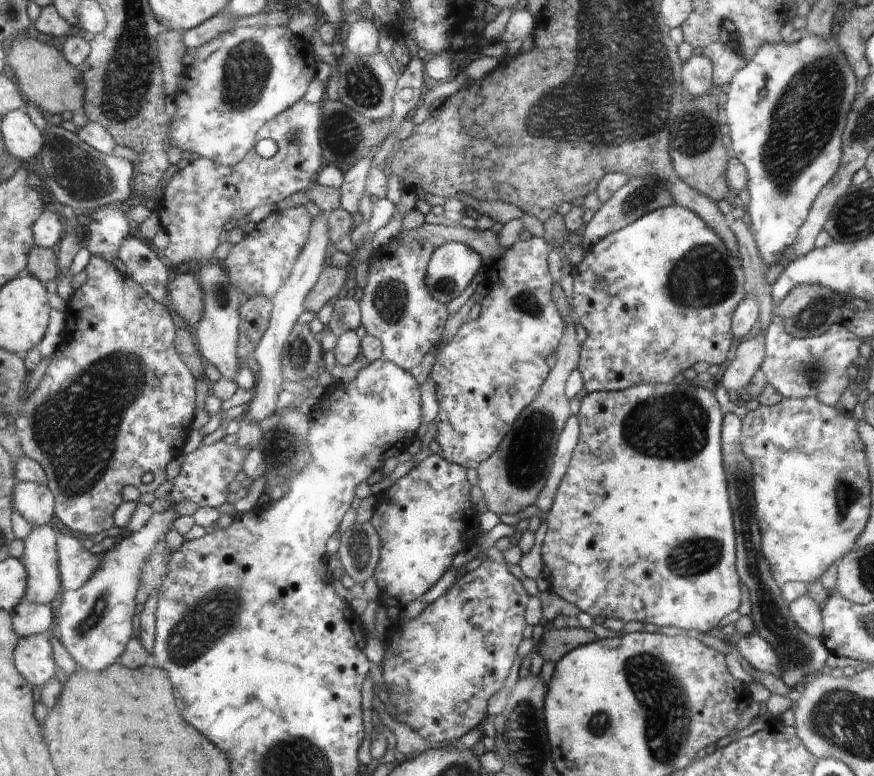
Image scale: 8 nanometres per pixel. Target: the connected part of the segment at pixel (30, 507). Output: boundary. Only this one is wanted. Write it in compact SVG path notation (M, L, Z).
M19 481L15 508L36 526L50 524L57 509L57 496L49 485Z

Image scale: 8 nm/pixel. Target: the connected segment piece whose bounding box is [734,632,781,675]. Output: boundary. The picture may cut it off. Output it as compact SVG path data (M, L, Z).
M754 632L737 636L737 638L738 642L734 645L740 652L740 656L747 660L751 667L775 675L780 674L780 660L766 640Z

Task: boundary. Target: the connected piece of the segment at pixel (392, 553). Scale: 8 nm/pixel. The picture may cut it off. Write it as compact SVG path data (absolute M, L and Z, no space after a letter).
M435 451L380 492L370 520L381 540L379 561L373 574L380 589L377 596L380 604L386 608L408 608L408 604L424 600L452 572L452 564L472 548L480 524L472 487L464 464L449 461Z

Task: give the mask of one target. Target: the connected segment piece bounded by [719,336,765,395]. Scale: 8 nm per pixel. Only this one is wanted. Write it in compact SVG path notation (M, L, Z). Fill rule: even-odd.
M764 336L749 337L738 343L733 359L719 376L731 395L736 390L747 387L754 373L761 368L765 355L763 338Z

